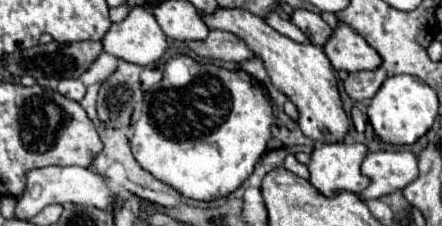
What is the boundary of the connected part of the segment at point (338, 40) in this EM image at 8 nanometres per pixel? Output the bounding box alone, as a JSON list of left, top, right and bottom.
[323,23,381,71]

